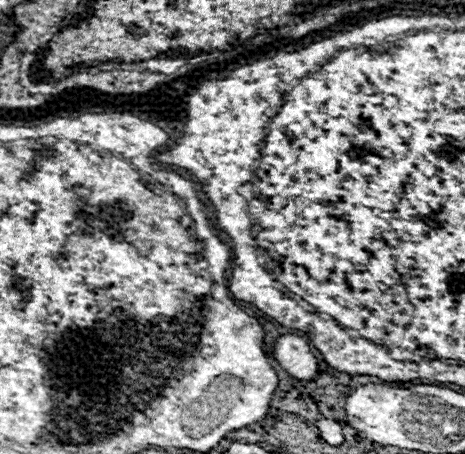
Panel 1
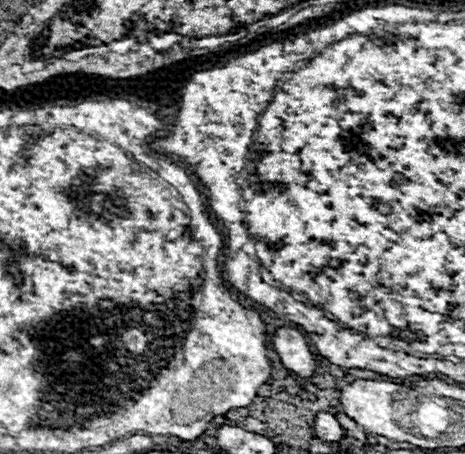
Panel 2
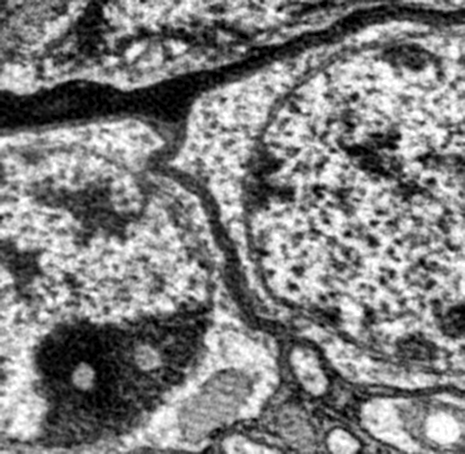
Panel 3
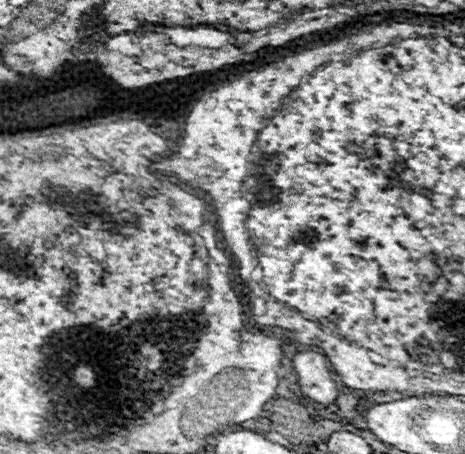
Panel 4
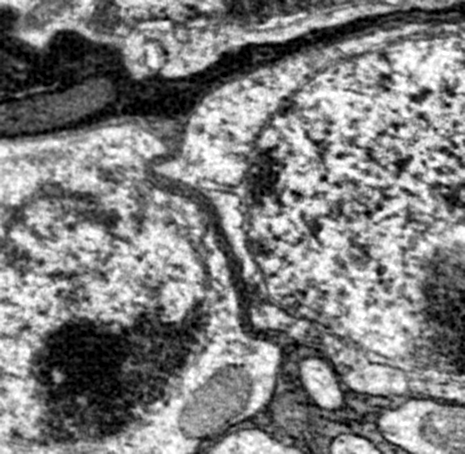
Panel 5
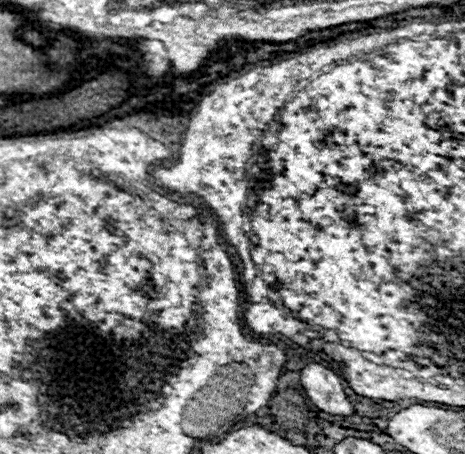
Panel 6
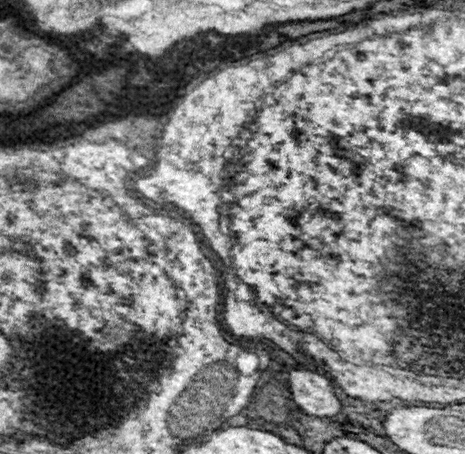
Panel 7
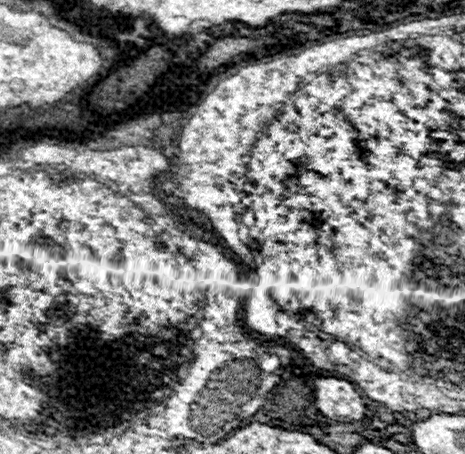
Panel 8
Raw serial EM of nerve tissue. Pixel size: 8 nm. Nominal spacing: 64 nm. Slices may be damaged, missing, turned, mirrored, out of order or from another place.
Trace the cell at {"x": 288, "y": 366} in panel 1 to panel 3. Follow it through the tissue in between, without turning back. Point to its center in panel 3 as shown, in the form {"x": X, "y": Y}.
{"x": 306, "y": 364}

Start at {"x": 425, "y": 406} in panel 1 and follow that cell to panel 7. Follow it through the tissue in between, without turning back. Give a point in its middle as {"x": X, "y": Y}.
{"x": 464, "y": 436}

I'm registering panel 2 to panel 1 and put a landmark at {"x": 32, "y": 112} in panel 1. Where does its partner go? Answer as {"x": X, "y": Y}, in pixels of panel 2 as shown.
{"x": 27, "y": 95}

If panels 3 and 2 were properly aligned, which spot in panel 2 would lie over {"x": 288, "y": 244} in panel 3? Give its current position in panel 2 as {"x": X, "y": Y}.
{"x": 281, "y": 231}

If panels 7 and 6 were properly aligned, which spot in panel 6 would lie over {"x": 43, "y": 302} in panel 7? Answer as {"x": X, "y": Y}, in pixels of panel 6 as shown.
{"x": 63, "y": 295}

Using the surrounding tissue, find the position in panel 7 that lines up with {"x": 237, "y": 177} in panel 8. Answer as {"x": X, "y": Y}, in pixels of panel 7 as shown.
{"x": 217, "y": 179}

